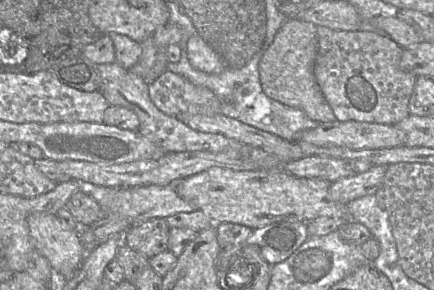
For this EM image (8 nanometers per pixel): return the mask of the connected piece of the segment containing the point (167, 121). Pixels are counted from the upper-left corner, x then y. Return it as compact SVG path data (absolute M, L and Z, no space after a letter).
M116 62L97 64L96 70L100 77L99 91L108 103L110 105L122 106L135 112L139 119L138 132L166 151L220 152L229 146L240 143L237 140L227 138L221 134L194 130L183 120L165 114L150 99L148 84L145 83L141 77L132 73L130 70L124 69Z

